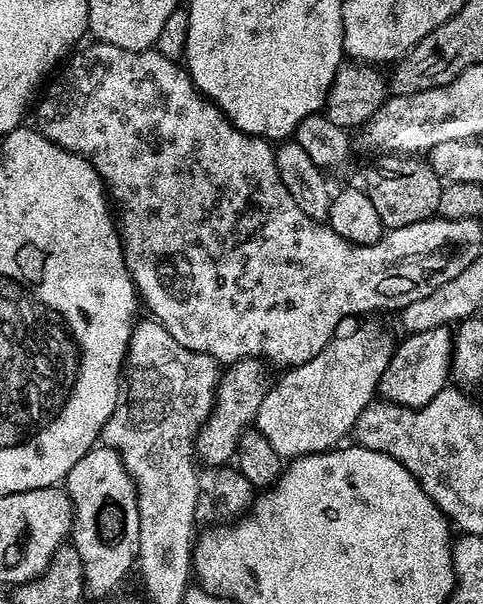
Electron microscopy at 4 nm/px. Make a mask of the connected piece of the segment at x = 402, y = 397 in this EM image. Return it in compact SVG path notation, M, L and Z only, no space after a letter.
M436 327L426 331L406 334L402 343L393 349L393 356L381 378L379 395L382 400L401 404L402 407L422 407L440 391L445 390L451 379L455 335L449 327Z

